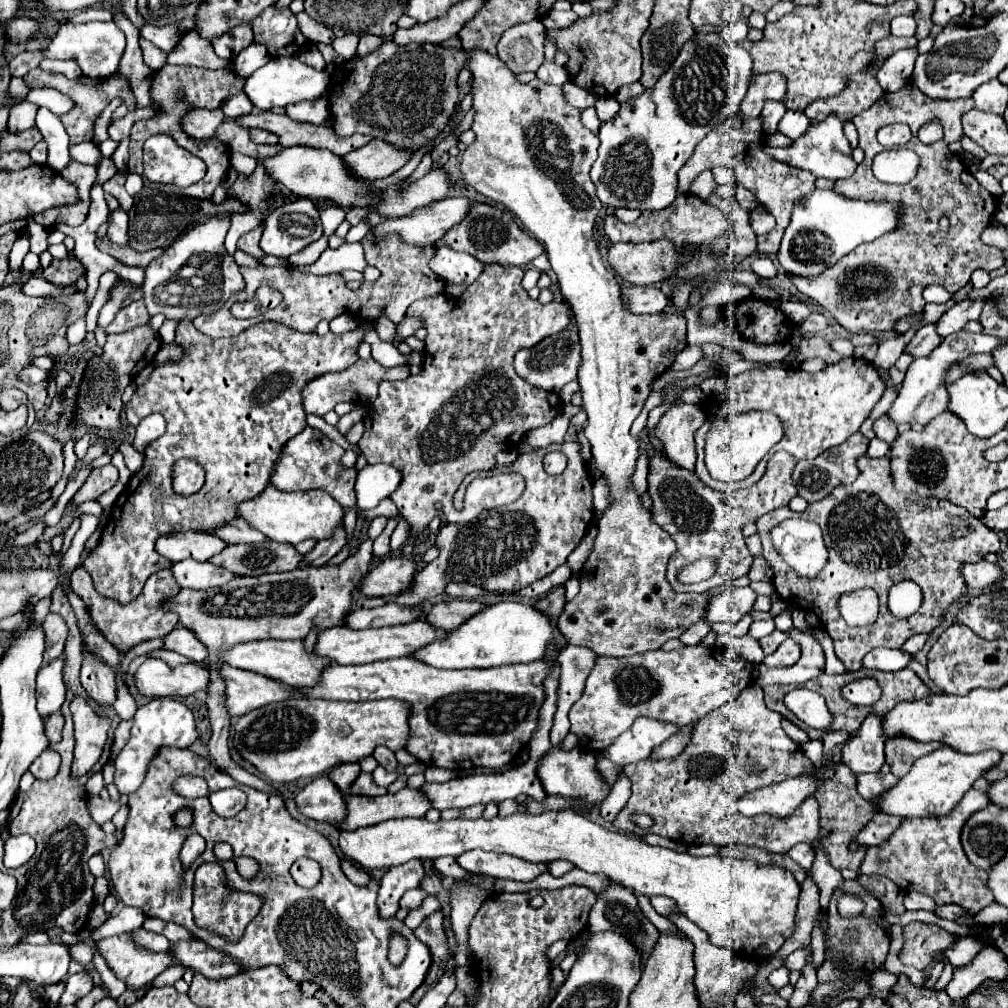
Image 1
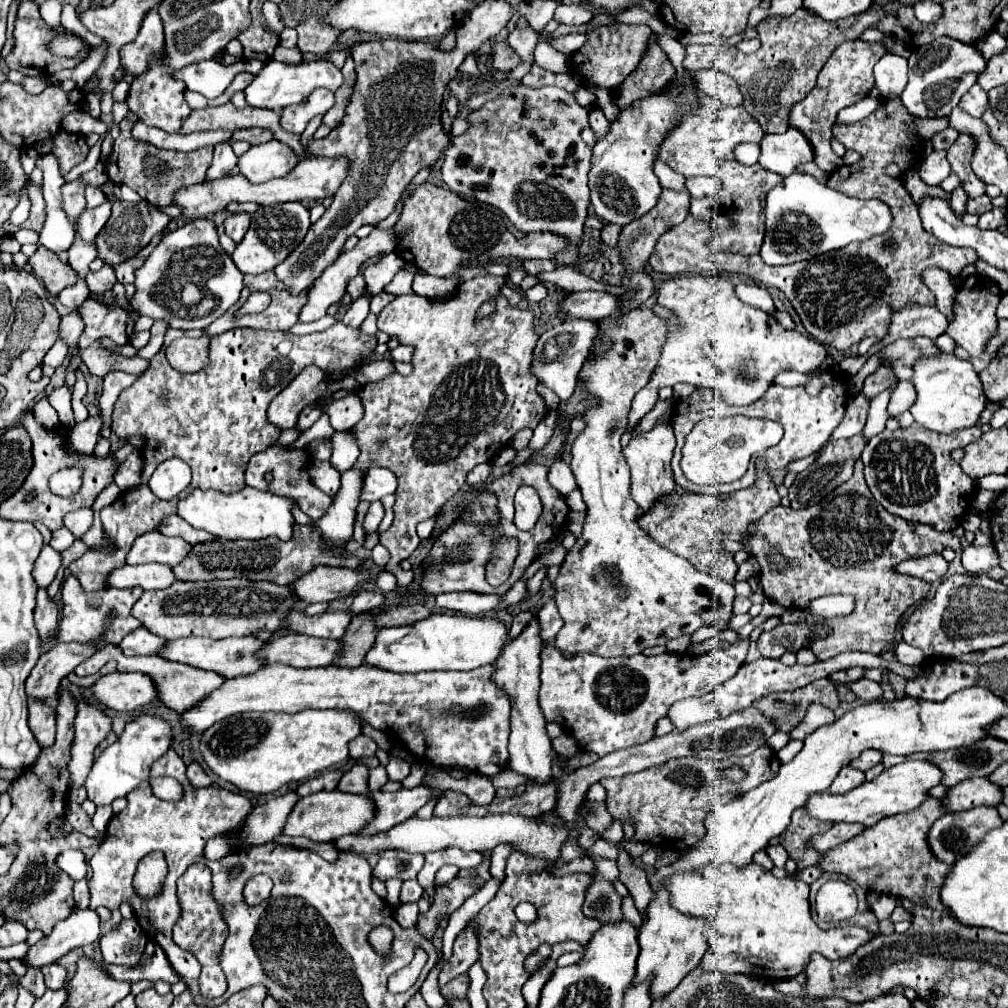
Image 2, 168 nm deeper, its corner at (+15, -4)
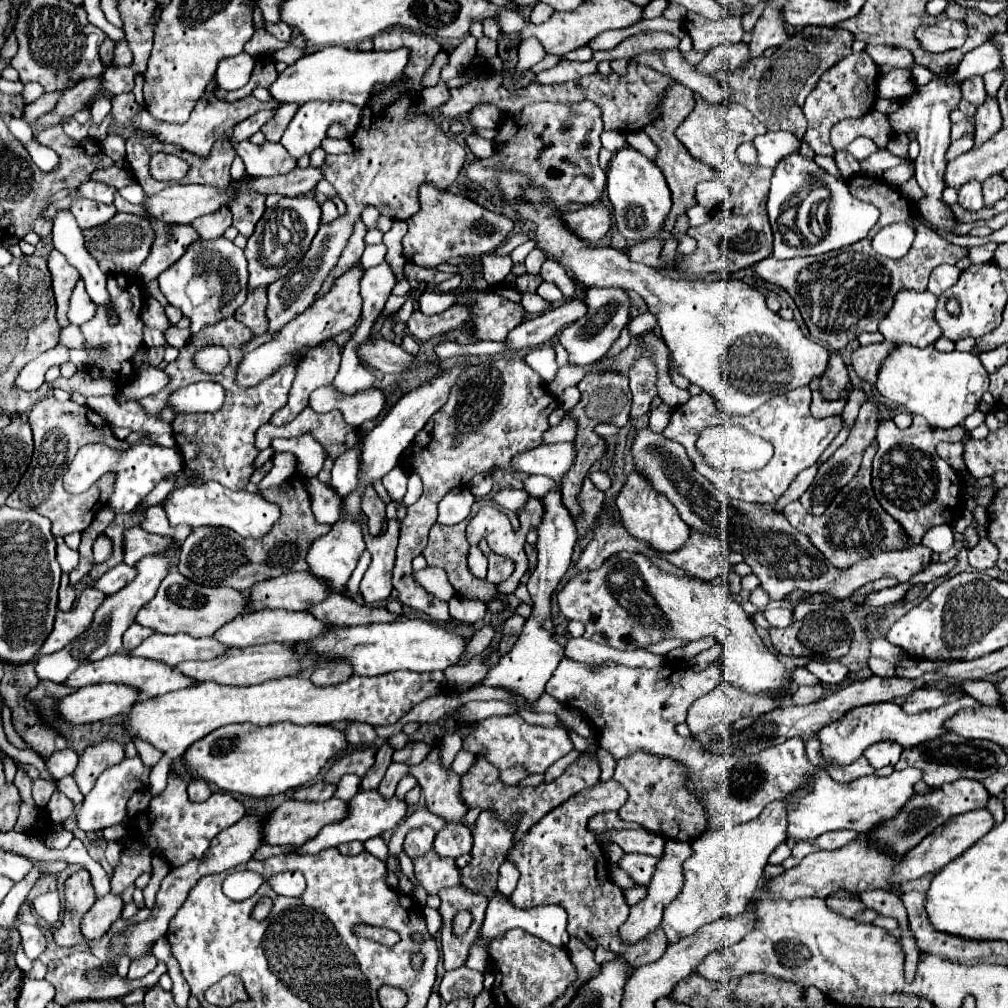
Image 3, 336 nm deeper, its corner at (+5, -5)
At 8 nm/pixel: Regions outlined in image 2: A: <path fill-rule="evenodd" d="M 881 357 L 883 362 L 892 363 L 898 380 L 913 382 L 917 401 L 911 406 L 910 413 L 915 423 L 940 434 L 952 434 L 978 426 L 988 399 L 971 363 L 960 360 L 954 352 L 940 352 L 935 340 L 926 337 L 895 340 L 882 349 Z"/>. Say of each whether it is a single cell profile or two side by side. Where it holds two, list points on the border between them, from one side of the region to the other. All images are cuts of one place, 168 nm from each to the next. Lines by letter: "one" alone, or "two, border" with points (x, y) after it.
A: two, border (940, 352), (935, 356), (920, 358), (912, 366), (913, 374), (911, 380)

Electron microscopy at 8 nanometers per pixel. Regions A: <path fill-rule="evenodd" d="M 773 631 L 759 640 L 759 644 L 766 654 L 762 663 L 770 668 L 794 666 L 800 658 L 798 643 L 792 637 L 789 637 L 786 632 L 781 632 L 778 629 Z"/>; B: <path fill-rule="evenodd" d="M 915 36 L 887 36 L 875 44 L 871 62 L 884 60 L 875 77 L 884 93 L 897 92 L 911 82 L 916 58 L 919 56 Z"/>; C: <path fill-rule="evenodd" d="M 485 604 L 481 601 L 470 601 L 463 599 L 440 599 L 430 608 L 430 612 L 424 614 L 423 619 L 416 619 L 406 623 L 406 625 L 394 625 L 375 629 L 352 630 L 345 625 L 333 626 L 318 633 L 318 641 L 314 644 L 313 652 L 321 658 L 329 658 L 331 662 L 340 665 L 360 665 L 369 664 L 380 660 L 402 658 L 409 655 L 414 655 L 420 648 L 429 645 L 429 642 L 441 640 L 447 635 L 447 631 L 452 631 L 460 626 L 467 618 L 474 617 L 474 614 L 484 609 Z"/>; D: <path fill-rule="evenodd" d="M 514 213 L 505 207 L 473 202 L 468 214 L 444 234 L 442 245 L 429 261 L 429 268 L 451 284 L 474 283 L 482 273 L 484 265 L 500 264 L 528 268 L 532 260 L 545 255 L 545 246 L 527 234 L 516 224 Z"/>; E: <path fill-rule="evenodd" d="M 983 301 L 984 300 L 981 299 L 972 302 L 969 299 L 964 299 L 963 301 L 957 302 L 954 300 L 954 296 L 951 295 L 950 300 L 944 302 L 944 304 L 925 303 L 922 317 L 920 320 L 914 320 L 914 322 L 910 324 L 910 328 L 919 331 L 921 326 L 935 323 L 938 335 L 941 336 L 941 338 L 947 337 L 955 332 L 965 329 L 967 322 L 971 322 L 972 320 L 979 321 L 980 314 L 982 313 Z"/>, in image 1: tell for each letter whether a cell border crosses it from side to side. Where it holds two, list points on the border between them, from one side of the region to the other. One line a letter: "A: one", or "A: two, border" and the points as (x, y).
A: two, border (788, 636), (771, 654), (766, 655)
B: two, border (916, 47), (898, 49), (886, 61)
C: two, border (423, 619), (432, 626), (446, 631)
D: two, border (442, 245), (447, 245), (457, 251), (466, 251), (484, 264)
E: two, border (958, 302), (949, 307), (936, 322)

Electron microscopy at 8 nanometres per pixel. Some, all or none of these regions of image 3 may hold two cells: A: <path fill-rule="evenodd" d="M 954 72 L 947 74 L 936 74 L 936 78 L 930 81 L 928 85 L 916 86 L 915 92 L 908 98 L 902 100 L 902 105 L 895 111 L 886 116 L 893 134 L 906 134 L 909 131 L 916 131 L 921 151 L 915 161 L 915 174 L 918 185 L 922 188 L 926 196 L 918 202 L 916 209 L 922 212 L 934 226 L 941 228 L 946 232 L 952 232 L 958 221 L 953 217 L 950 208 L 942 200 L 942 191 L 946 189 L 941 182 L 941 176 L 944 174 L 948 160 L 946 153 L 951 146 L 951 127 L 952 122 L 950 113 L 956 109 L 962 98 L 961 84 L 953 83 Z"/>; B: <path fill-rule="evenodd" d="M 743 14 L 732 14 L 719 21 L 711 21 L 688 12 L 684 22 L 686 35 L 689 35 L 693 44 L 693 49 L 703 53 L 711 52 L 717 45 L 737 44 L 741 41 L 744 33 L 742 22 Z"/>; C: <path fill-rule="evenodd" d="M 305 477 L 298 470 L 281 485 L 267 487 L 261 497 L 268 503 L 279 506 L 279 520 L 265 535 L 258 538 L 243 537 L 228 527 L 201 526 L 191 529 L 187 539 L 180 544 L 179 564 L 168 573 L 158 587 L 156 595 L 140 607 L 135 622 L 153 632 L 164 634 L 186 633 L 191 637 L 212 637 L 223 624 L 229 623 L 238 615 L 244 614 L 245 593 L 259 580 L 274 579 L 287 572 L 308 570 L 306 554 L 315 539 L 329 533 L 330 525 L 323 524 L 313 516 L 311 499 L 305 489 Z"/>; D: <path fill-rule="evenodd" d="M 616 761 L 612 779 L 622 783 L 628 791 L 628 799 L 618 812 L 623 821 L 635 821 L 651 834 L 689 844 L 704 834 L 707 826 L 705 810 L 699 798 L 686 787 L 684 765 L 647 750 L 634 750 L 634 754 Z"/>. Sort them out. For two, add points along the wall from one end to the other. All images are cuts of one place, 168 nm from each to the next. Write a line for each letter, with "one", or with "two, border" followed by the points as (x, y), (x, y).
A: one
B: one
C: two, border (175, 568), (196, 584), (226, 586), (244, 593)
D: one

